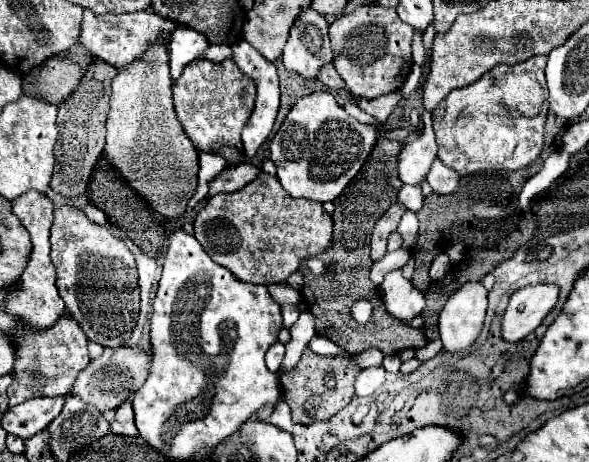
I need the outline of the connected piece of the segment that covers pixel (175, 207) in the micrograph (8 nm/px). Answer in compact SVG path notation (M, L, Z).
M156 42L144 52L142 58L120 68L116 78L112 80L112 96L110 96L110 112L106 120L106 158L108 162L120 170L120 174L128 180L128 184L148 200L148 204L166 218L180 218L186 210L188 200L194 196L198 188L198 152L190 144L188 136L182 132L182 126L176 120L170 92L170 66L166 46Z

